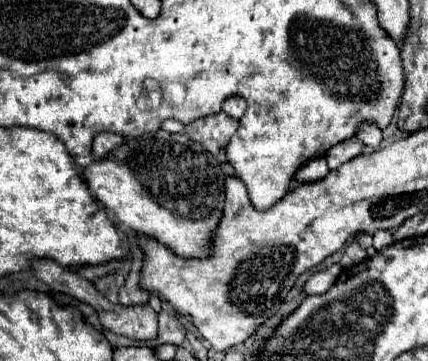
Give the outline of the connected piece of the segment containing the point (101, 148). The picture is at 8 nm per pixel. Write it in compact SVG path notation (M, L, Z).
M98 133L94 137L94 143L92 143L92 159L94 161L100 161L104 157L108 157L108 153L112 153L118 145L124 143L124 137L118 135L118 133Z

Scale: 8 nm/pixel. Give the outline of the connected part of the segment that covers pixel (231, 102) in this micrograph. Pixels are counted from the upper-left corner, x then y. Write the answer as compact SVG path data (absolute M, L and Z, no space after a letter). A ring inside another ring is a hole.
M238 95L234 97L228 97L222 105L222 111L228 115L228 117L234 117L234 119L240 119L244 113L246 113L246 101Z

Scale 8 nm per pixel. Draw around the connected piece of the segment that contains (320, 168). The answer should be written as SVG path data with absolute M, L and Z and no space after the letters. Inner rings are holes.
M316 157L312 161L308 161L298 173L296 173L296 179L300 183L314 183L314 181L320 181L328 175L328 165L326 165L326 159L324 157Z

